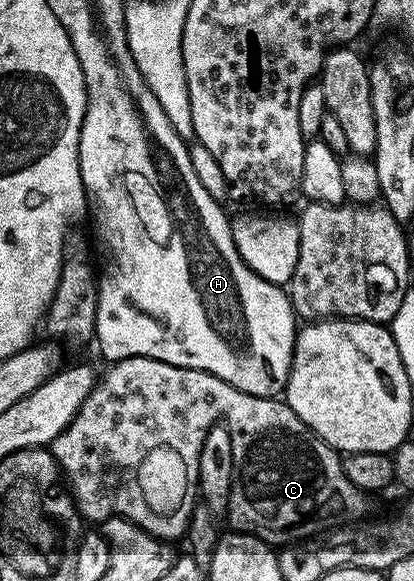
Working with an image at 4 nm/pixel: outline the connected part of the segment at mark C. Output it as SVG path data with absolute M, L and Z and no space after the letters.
M135 356L109 363L107 367L70 426L50 445L52 455L69 482L77 508L87 521L103 522L120 516L165 542L181 539L187 533L189 518L198 503L196 483L202 438L221 421L230 430L230 442L234 442L234 486L226 520L236 527L233 529L237 533L257 536L269 546L283 546L353 523L367 513L364 511L368 508L369 497L358 490L344 472L338 472L338 500L332 504L332 514L308 516L308 508L320 504L324 484L328 484L324 462L326 466L330 464L328 468L336 468L342 463L342 456L322 437L311 432L283 399L246 394L209 372L170 366L170 362L158 362L154 358Z

